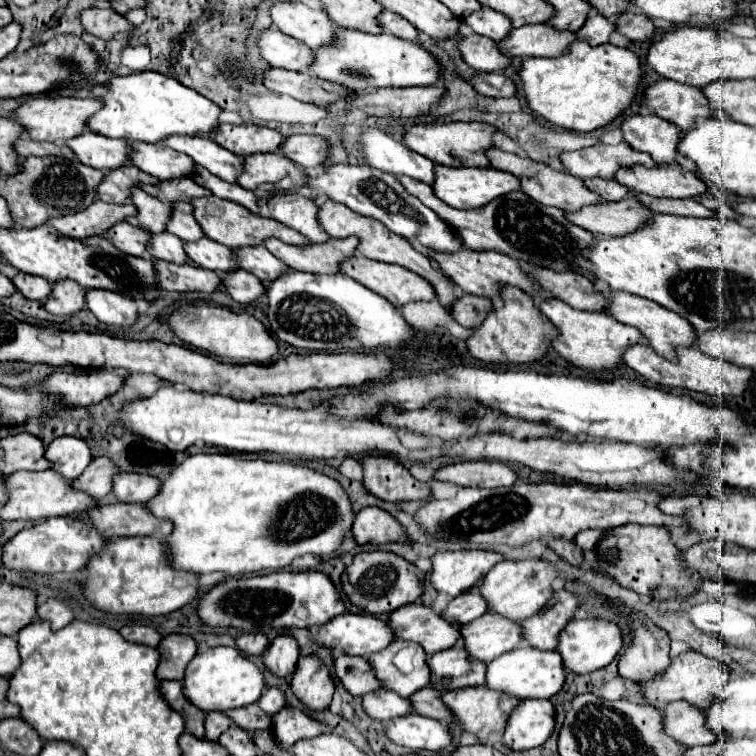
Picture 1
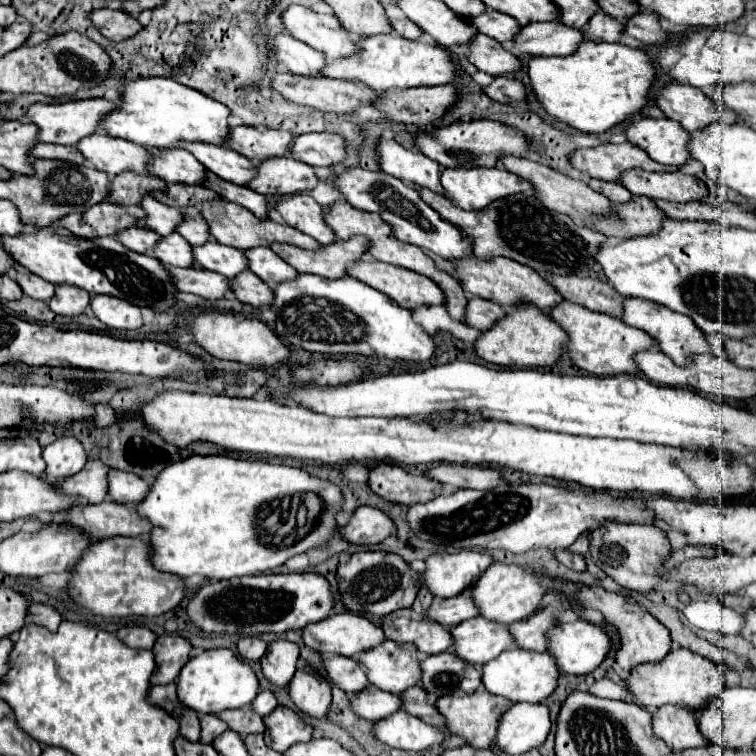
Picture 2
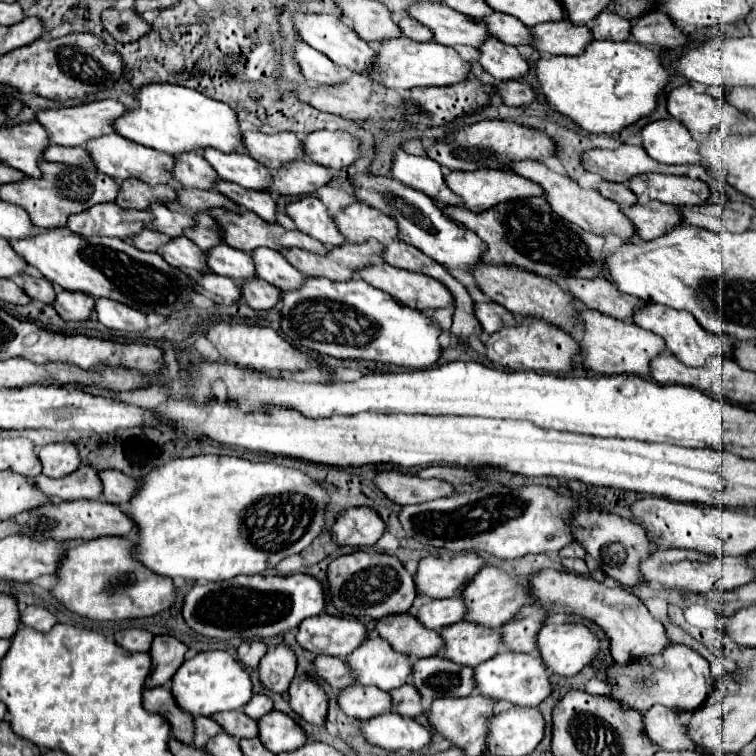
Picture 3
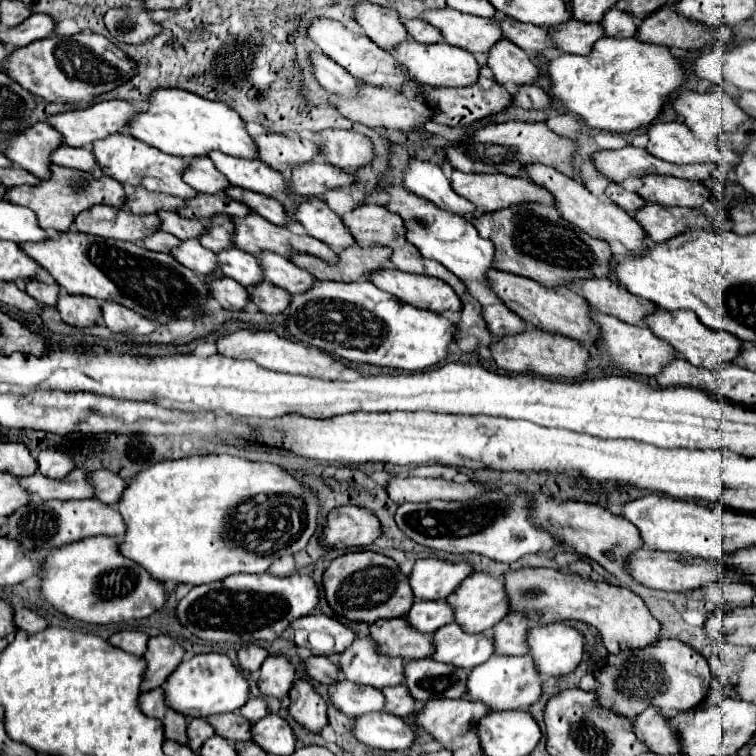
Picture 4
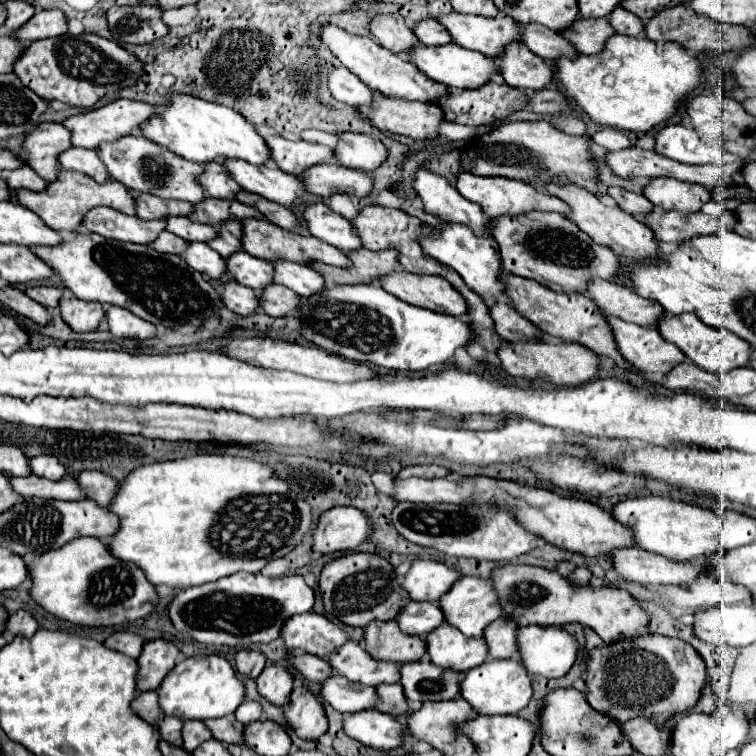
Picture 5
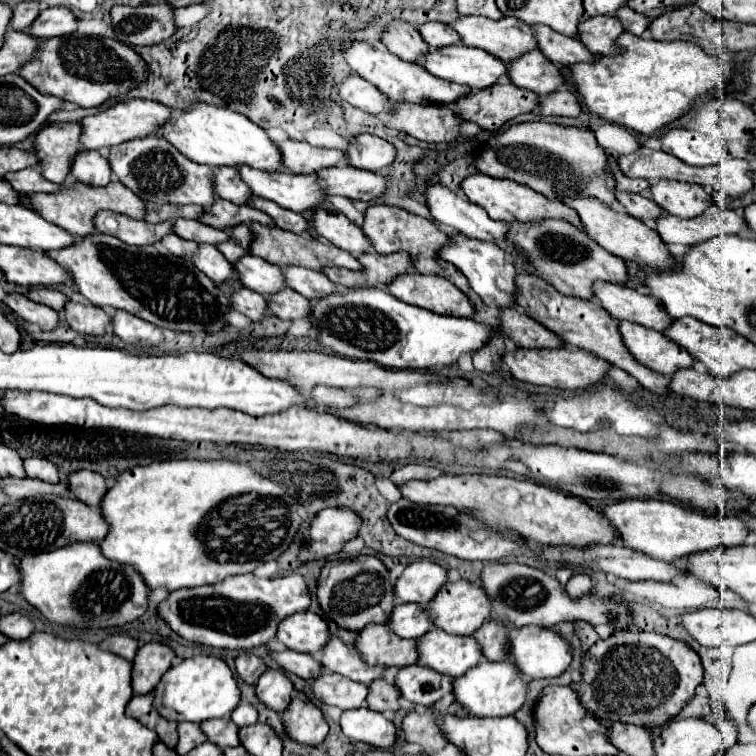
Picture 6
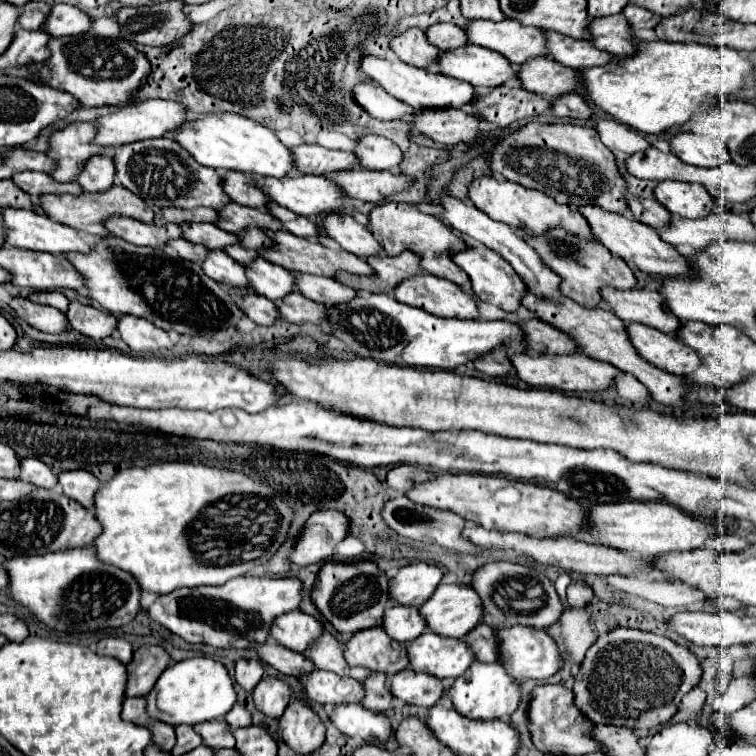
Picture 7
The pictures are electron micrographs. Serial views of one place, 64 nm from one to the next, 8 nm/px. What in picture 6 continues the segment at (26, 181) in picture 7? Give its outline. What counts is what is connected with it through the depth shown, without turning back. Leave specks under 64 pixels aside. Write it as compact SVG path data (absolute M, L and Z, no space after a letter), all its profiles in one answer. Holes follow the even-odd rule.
M24 168L18 172L8 172L8 174L4 174L4 180L8 180L16 192L26 194L26 196L36 194L36 192L56 192L60 188L58 184L44 180L44 176L40 176L38 168Z

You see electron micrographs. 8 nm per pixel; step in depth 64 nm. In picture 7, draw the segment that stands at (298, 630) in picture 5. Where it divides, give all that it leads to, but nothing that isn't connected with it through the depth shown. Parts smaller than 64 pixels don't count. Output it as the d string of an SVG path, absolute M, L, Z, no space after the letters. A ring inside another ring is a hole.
M300 610L278 616L270 628L270 636L294 652L306 652L306 648L310 648L322 636L322 632L324 626L320 620Z

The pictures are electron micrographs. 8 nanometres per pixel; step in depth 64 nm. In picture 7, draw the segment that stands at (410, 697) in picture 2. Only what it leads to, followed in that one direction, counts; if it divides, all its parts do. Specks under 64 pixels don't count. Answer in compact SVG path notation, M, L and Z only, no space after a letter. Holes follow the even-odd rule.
M374 672L372 676L368 676L368 680L364 680L366 696L364 696L362 704L374 712L386 712L392 708L394 696L384 680L386 680L386 676L380 672Z

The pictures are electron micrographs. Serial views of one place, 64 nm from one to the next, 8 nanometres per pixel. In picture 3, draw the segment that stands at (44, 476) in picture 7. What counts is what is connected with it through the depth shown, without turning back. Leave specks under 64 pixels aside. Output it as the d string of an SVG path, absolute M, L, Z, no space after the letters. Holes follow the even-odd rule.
M46 444L38 456L42 460L42 474L50 478L68 476L82 464L78 448L72 444Z

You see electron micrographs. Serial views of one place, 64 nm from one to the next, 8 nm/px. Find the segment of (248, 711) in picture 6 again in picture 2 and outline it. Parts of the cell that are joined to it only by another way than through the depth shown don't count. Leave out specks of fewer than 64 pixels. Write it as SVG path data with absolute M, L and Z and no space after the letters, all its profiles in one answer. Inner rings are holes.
M264 690L256 696L256 700L252 702L252 708L260 714L260 716L268 716L274 708L278 706L278 698L272 690Z

